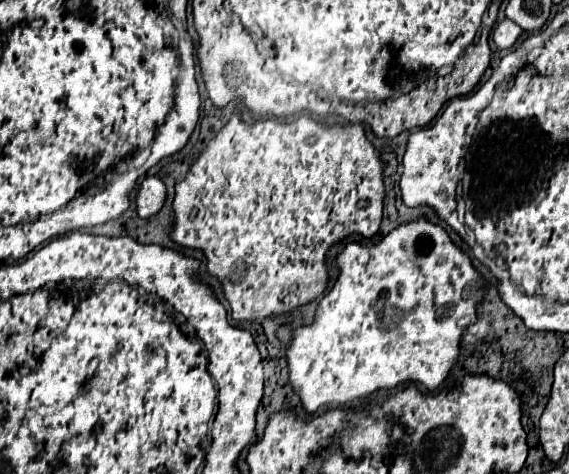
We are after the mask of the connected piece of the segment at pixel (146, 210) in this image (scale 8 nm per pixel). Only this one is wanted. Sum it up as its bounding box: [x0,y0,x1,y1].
[137,176,167,218]

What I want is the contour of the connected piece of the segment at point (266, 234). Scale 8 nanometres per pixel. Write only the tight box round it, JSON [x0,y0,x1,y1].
[171,110,383,320]

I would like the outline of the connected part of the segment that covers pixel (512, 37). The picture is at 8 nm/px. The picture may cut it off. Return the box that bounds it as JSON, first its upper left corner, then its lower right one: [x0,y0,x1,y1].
[493,18,523,50]

